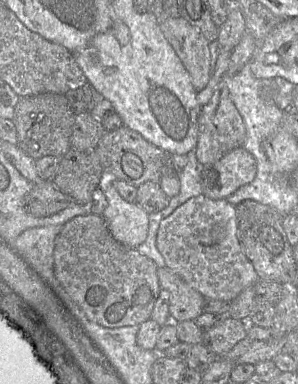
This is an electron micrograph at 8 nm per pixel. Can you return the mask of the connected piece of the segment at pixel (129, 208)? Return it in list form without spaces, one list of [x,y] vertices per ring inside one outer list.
[[[105,175],[100,187],[108,201],[102,217],[116,241],[136,249],[148,236],[149,214],[136,202],[125,201],[114,187],[113,180]]]

